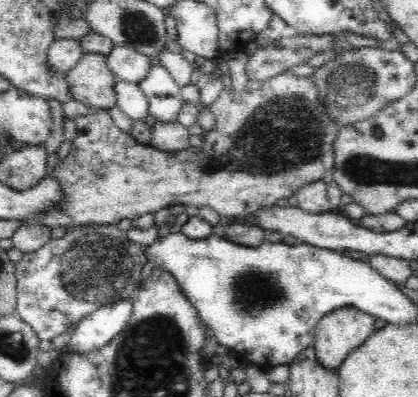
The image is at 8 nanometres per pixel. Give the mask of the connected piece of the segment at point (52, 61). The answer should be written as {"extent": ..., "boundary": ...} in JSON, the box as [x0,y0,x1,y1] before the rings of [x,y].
{"extent":[47,39,83,75],"boundary":[[[54,39],[47,49],[47,67],[53,73],[64,75],[83,55],[78,39]]]}

